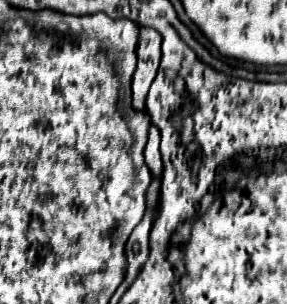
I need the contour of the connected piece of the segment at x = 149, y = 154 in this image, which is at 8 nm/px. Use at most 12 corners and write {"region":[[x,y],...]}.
{"region":[[150,128],[144,158],[148,166],[162,166],[160,130]]}

